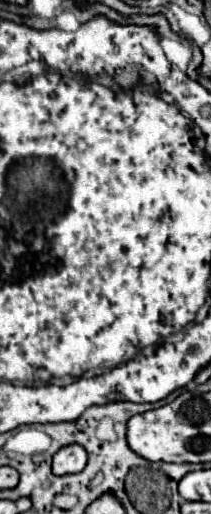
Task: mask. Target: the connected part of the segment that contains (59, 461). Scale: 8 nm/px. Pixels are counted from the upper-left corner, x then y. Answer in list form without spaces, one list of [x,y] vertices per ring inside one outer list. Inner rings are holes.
[[[69,444],[69,446],[63,446],[53,456],[53,474],[57,476],[75,474],[75,472],[81,472],[85,464],[87,464],[87,452],[79,444]]]

